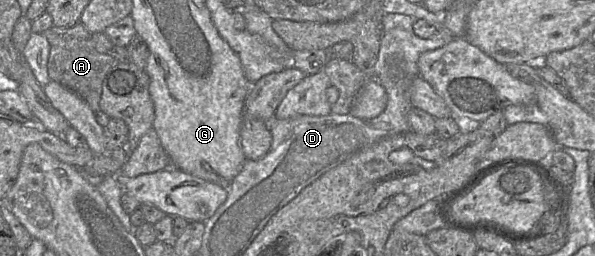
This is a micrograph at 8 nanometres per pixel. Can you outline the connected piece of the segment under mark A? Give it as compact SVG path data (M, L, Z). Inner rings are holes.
M80 22L69 28L52 27L42 33L50 44L48 74L67 89L84 99L94 112L100 111L102 83L109 70L118 62L114 57L99 53L93 43L92 33Z

